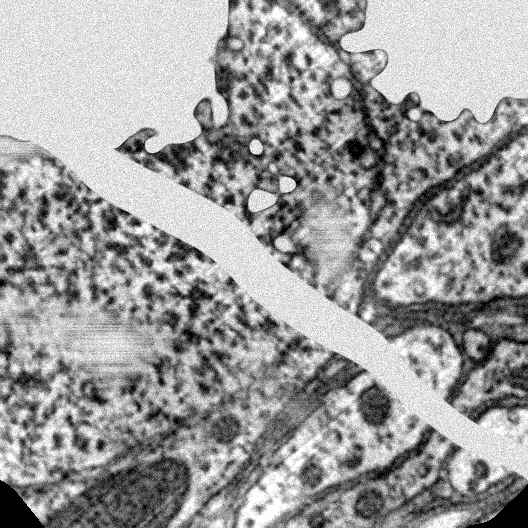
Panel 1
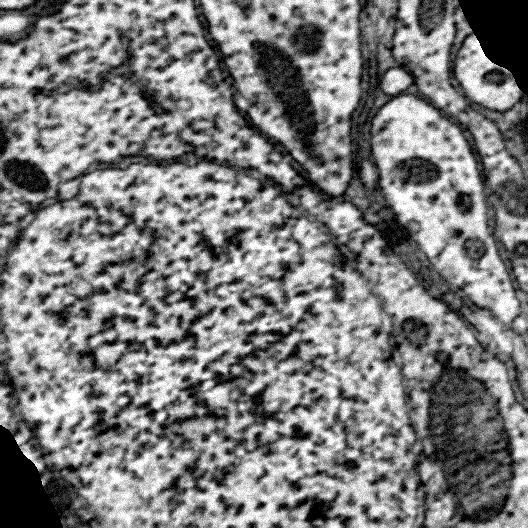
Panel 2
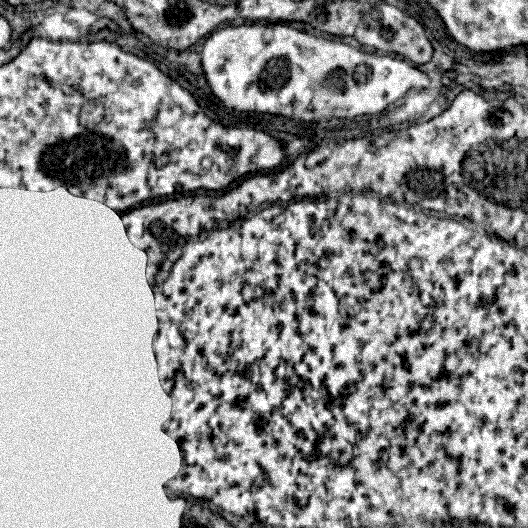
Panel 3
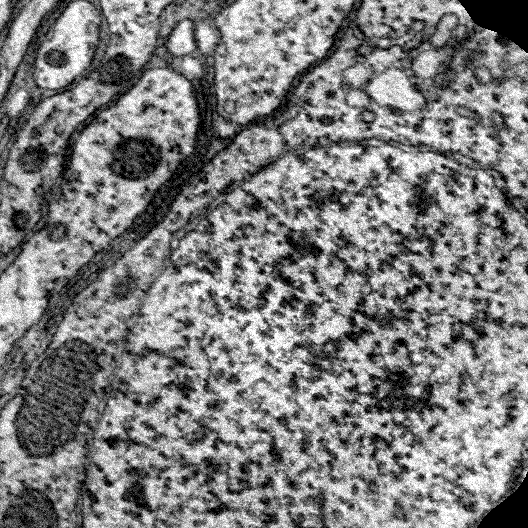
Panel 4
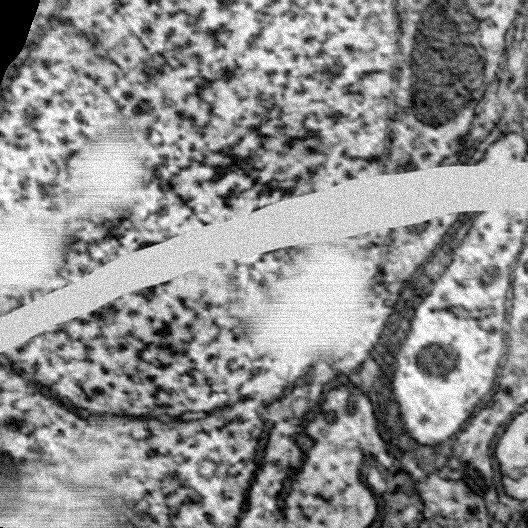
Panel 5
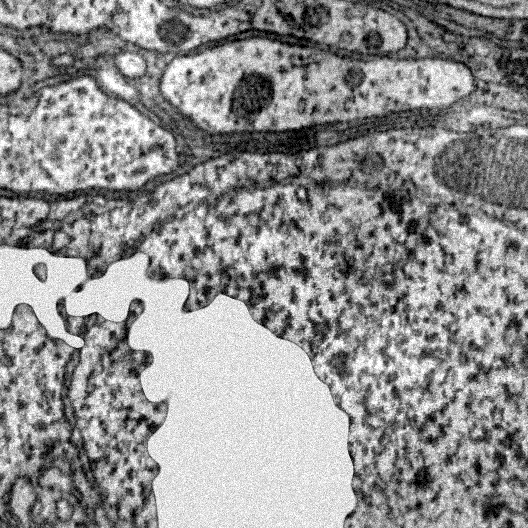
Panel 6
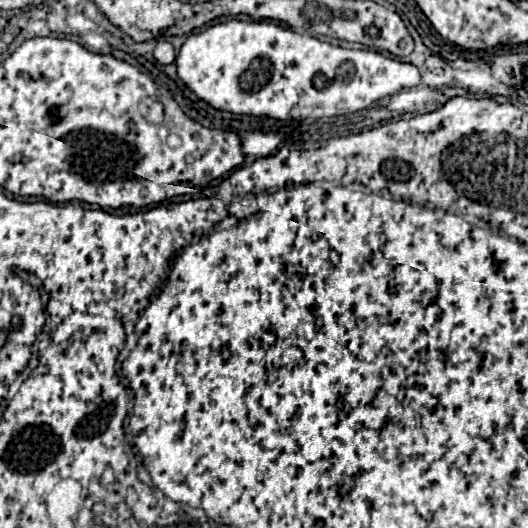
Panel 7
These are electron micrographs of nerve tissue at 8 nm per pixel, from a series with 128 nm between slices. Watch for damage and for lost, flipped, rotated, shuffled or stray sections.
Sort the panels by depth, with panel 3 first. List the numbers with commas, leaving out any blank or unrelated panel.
3, 7, 2, 1, 5, 6, 4

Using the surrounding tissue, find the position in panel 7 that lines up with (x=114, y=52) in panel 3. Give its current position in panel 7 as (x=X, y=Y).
(x=100, y=48)

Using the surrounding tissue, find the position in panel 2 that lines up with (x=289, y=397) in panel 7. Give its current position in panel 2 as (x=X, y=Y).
(x=159, y=339)

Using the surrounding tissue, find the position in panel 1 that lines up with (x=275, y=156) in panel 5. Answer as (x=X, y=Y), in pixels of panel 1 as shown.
(x=167, y=311)

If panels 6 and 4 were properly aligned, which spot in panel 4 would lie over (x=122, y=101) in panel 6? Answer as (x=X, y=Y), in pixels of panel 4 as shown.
(x=210, y=54)

